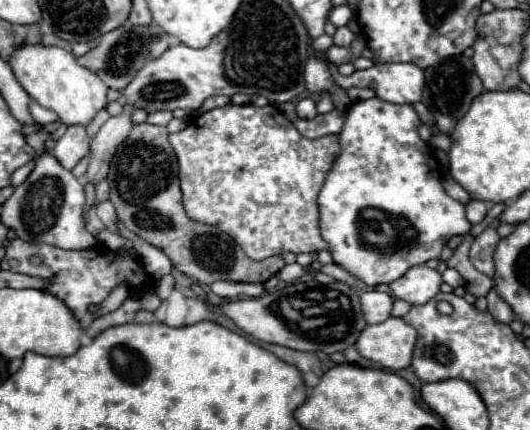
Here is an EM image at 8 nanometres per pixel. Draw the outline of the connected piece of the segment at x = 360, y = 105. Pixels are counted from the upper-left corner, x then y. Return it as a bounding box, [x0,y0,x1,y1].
[319,97,471,287]

